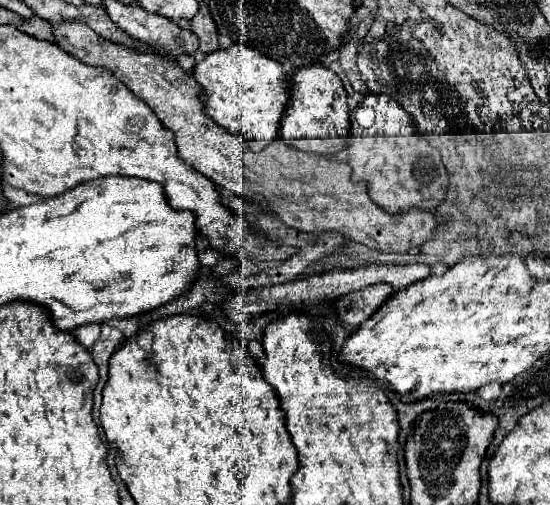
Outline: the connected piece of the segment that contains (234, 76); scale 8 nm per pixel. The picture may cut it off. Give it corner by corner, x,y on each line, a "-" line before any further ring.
234,45
230,49
208,53
194,65
192,75
204,89
206,115
228,131
244,135
251,151
260,152
268,145
267,141
276,139
280,117
284,113
284,105
288,103
288,73
280,63
252,51
252,47

